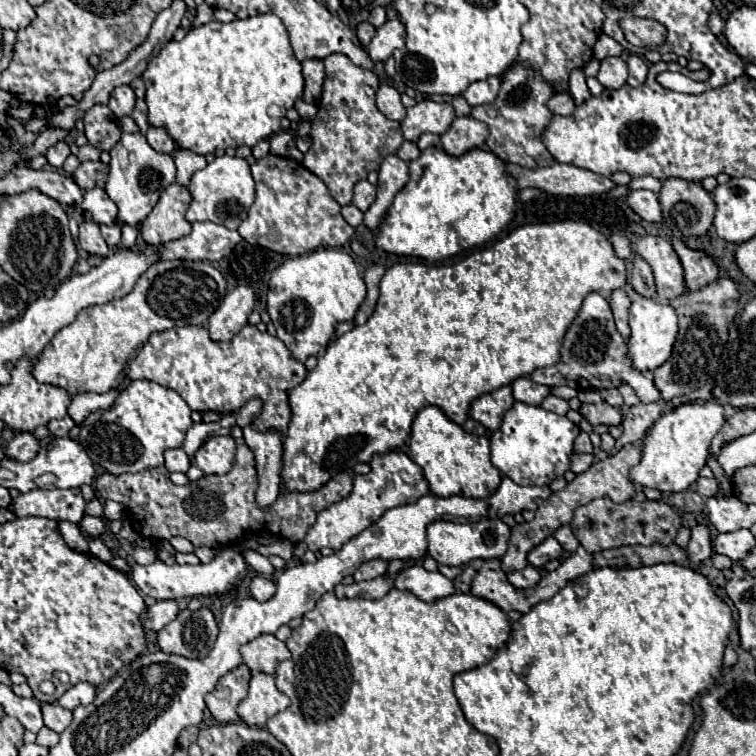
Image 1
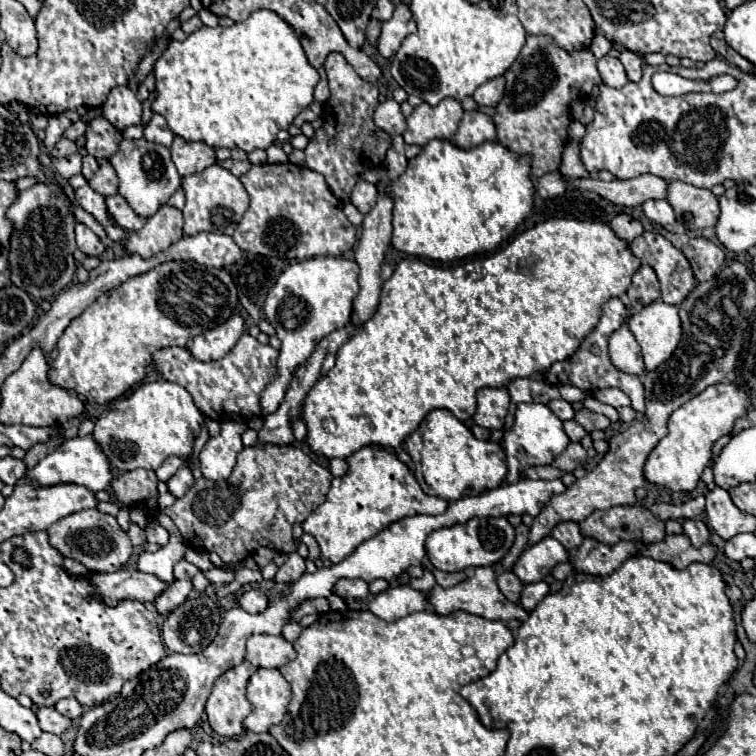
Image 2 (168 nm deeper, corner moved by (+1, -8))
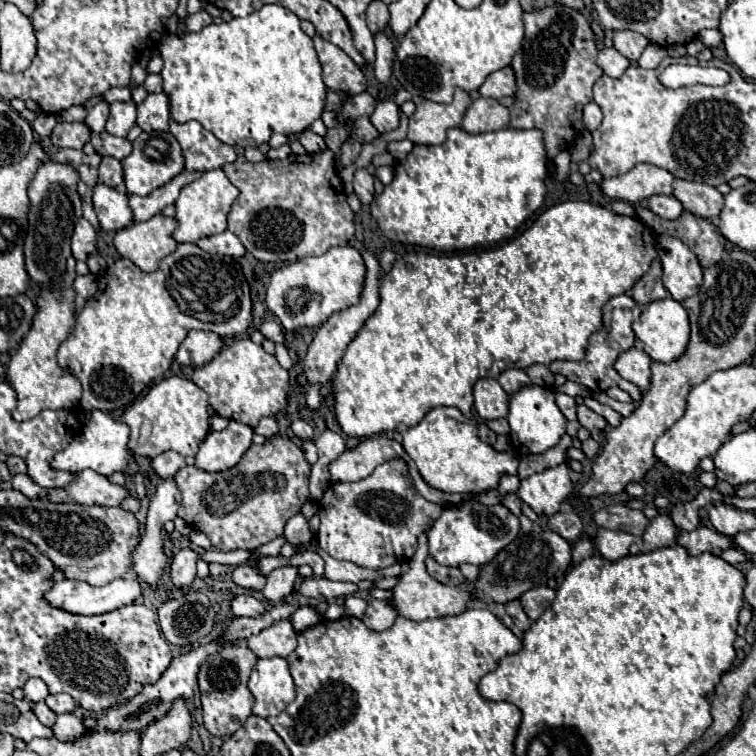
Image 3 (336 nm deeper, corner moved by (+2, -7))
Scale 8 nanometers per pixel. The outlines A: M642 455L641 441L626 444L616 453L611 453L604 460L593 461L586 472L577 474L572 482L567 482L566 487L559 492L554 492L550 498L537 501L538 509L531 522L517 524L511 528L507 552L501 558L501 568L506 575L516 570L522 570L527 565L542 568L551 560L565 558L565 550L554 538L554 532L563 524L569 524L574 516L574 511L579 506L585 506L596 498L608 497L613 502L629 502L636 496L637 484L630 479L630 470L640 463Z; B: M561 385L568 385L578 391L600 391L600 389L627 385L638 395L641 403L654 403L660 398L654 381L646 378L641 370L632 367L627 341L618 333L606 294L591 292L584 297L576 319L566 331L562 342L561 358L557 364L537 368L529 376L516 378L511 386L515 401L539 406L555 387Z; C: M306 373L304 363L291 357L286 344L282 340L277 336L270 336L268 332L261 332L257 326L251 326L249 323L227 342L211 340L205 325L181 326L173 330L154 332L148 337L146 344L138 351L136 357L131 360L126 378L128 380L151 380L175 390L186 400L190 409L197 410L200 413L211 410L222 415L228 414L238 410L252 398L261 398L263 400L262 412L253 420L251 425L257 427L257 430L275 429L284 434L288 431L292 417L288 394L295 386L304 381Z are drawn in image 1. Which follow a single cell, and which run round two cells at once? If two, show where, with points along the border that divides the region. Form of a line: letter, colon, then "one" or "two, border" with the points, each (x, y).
A: two, border (553, 535), (548, 535), (527, 554), (526, 560), (528, 564)
B: two, border (528, 376), (537, 383), (543, 383), (552, 389)
C: one

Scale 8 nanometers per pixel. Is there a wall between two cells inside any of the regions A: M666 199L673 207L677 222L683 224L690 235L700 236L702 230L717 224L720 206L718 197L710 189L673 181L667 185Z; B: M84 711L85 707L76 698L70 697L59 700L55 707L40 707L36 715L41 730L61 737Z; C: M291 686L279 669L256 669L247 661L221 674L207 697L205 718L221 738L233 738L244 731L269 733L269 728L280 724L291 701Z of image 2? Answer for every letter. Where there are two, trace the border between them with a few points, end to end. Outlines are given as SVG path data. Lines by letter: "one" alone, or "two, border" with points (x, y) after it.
A: one
B: two, border (54, 709), (64, 715), (73, 722)
C: two, border (256, 669), (250, 676), (245, 688), (245, 696), (251, 708), (241, 723), (244, 730)

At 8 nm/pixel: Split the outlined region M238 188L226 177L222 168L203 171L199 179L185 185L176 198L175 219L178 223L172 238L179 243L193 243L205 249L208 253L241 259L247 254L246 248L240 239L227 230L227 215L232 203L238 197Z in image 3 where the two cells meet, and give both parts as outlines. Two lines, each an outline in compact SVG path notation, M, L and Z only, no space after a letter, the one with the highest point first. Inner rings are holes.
M222 168L203 171L199 179L185 185L176 198L175 219L178 223L172 238L179 243L197 244L201 238L217 235L227 230L227 215L232 208L232 203L238 197L238 188L226 177Z
M230 230L210 237L201 238L197 241L201 249L215 255L223 255L241 259L247 254L246 248L240 242L240 239Z

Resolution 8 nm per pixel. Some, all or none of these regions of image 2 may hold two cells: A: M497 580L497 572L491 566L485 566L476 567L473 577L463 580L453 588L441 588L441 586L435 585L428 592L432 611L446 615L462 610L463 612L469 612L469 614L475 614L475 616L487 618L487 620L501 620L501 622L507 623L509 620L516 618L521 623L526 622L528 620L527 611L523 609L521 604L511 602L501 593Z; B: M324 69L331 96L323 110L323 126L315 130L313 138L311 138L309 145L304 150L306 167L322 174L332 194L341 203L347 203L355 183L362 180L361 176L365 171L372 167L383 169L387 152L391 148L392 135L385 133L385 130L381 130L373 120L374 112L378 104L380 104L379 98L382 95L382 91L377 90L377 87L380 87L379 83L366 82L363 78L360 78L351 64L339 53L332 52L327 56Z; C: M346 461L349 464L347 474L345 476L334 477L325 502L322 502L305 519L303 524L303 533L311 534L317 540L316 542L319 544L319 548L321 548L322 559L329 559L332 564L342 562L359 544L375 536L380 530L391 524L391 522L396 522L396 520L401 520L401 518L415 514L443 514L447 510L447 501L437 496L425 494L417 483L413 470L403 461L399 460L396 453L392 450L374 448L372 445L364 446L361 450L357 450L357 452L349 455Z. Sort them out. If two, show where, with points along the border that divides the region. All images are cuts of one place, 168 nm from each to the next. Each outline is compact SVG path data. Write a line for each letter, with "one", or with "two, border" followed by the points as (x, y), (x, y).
A: one
B: one
C: one

